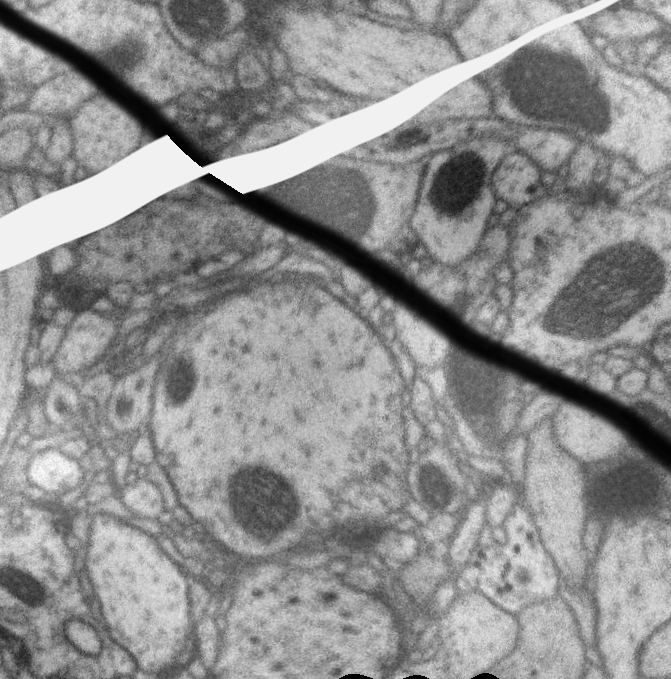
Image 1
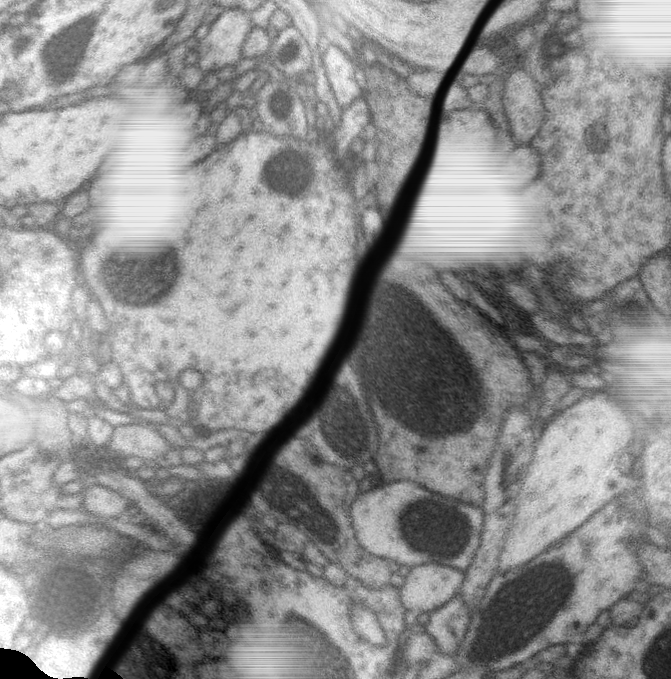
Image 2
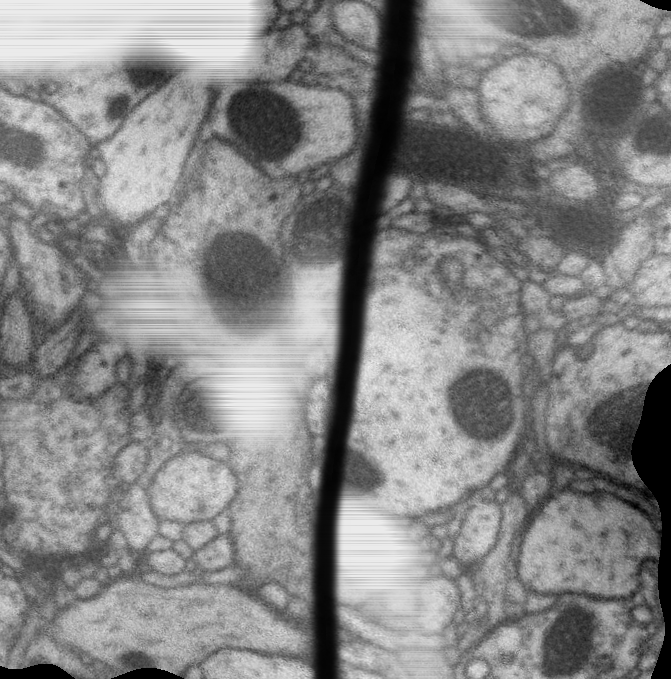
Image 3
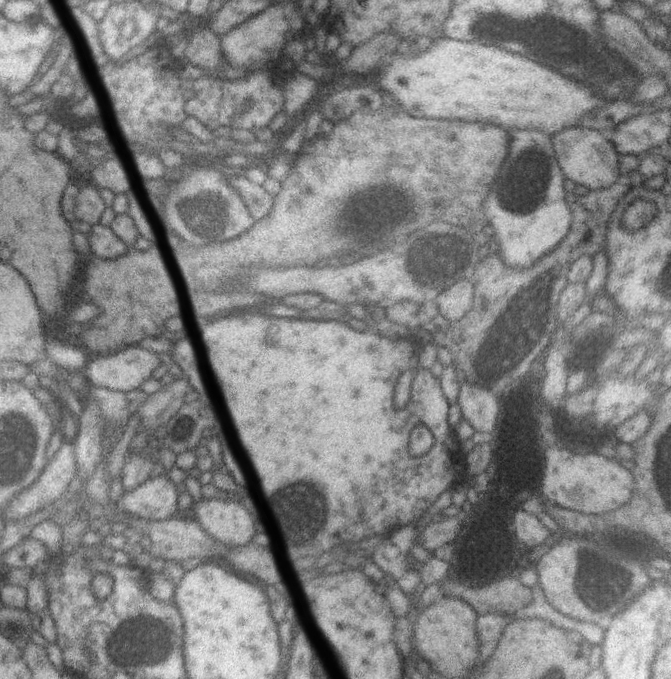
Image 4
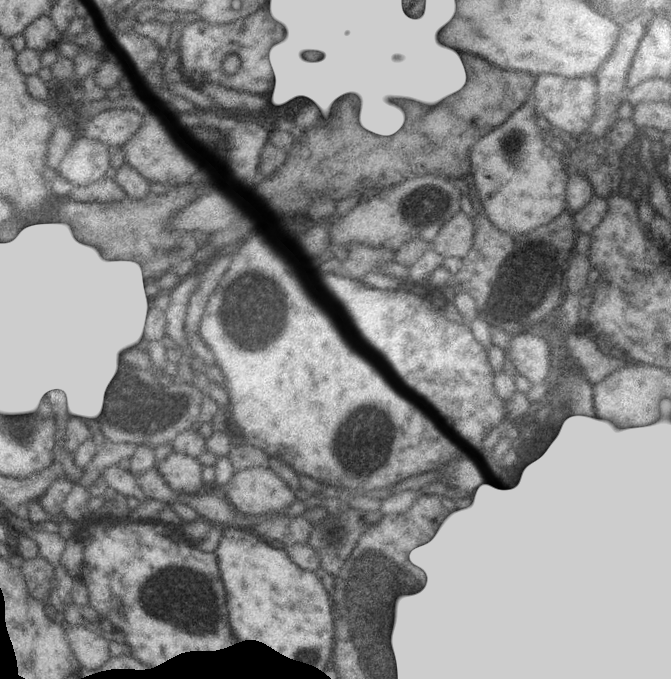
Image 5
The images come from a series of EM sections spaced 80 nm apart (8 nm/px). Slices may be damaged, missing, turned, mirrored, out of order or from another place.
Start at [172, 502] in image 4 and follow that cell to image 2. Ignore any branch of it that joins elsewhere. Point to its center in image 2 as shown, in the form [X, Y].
[221, 45]

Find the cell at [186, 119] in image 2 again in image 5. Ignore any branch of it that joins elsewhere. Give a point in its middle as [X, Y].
[258, 492]

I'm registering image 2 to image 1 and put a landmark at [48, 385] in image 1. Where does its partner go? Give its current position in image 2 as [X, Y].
[317, 36]

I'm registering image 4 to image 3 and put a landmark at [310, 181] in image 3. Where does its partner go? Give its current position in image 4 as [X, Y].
[488, 234]

